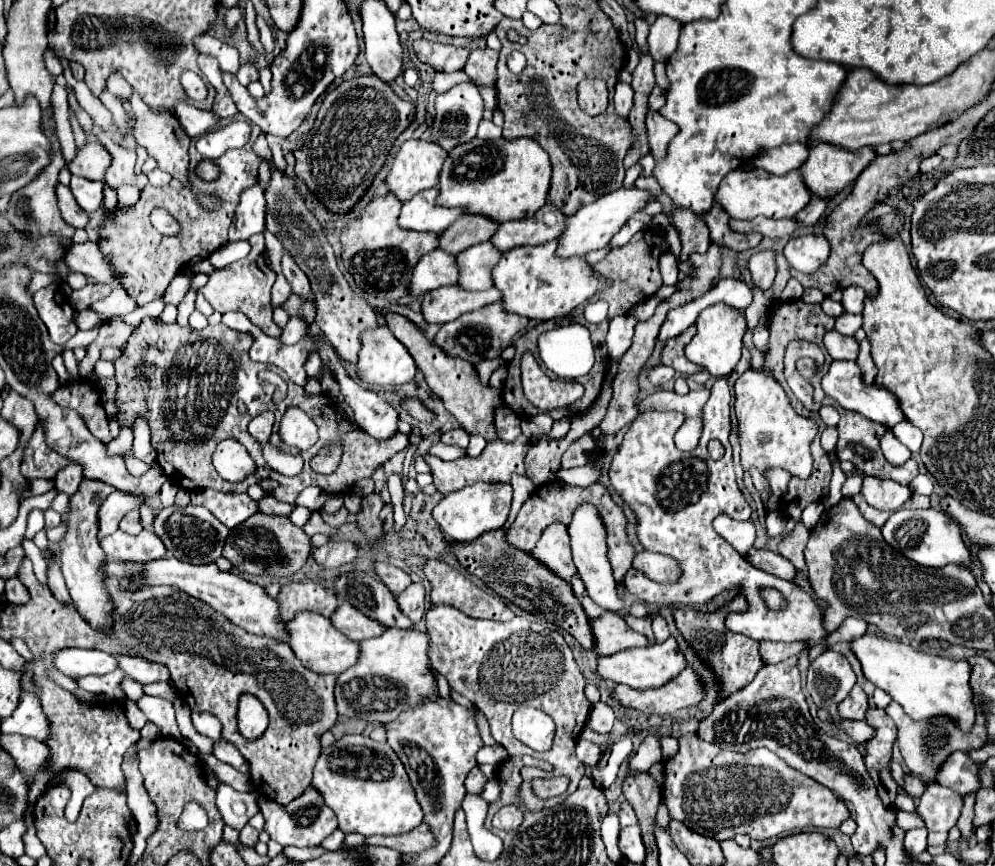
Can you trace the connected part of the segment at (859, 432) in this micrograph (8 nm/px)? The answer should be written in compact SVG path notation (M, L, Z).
M834 405L834 407L840 413L840 423L838 423L840 437L838 437L838 445L836 445L836 453L838 453L840 461L852 461L866 475L874 475L880 479L894 479L902 485L908 485L918 475L918 463L894 467L884 459L884 455L880 451L880 425L876 425L874 421L868 421L866 417L860 417L860 413L852 413L848 409L842 409L840 405Z

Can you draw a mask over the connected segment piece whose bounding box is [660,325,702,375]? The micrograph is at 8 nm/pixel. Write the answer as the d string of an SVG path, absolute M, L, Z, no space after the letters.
M692 325L688 331L684 331L680 337L674 337L674 339L668 339L660 353L660 361L662 365L670 365L674 367L678 373L684 373L684 375L692 375L696 371L702 371L702 369L696 369L686 357L684 357L684 345L688 345L688 341L692 339L692 333L696 333L694 329L696 325Z

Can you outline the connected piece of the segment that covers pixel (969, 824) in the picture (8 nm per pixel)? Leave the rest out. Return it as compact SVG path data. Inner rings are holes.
M971 793L970 795L966 795L966 797L964 797L964 805L961 811L961 815L956 824L961 832L962 838L965 840L969 839L974 830L973 818L975 800L975 793Z

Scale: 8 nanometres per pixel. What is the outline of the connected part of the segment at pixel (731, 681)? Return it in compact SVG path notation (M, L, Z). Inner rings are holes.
M738 593L730 603L726 603L722 609L710 613L710 617L706 619L694 619L694 625L692 625L692 633L682 633L682 637L686 639L686 643L694 649L694 653L714 671L714 677L716 681L720 683L720 689L722 689L722 699L736 693L738 689L746 687L754 677L756 673L764 667L764 661L758 653L758 641L750 639L750 637L744 637L744 635L736 635L736 633L730 633L724 625L724 619L728 613L732 611L746 611L748 609L748 601L742 593Z

